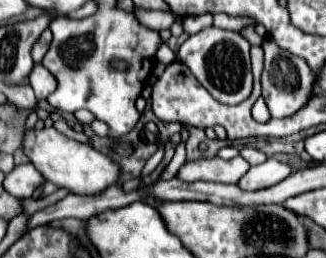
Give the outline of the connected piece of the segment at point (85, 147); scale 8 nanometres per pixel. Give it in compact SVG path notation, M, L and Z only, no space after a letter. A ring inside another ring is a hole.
M54 128L26 130L24 134L26 134L24 152L48 182L54 182L56 186L66 188L78 196L96 196L110 186L120 186L122 180L120 164L110 156L94 150L90 144L70 140L64 134L56 132Z

